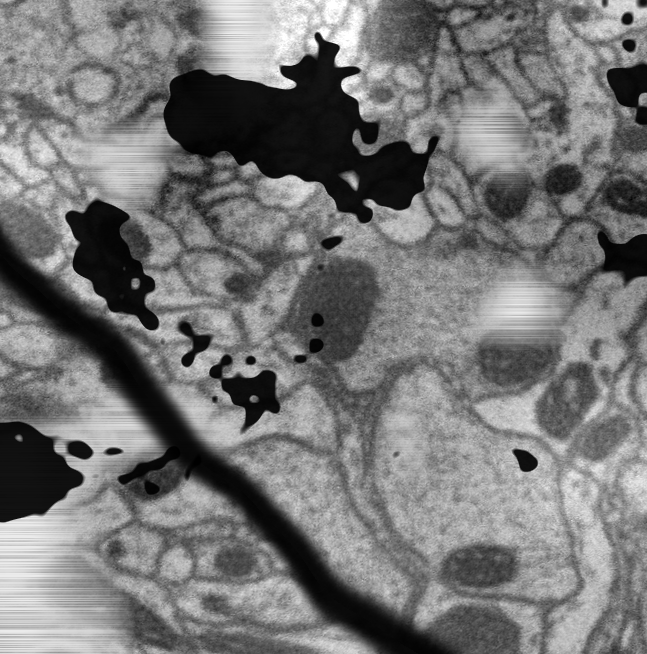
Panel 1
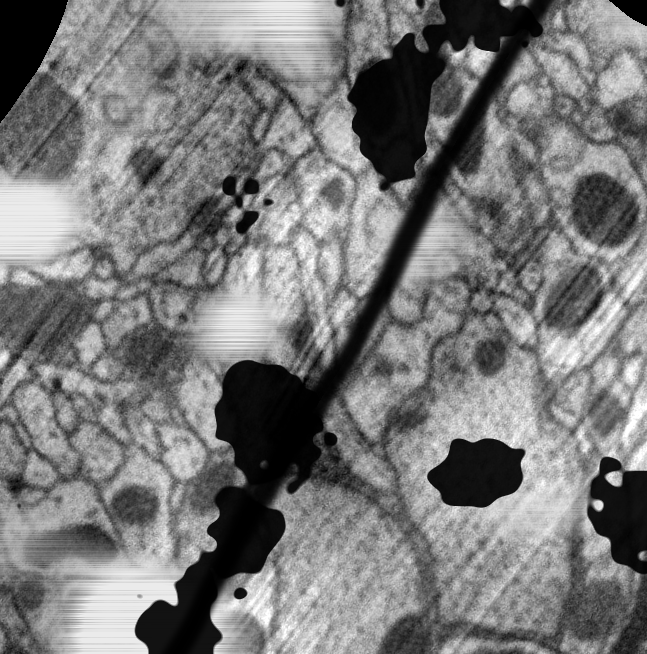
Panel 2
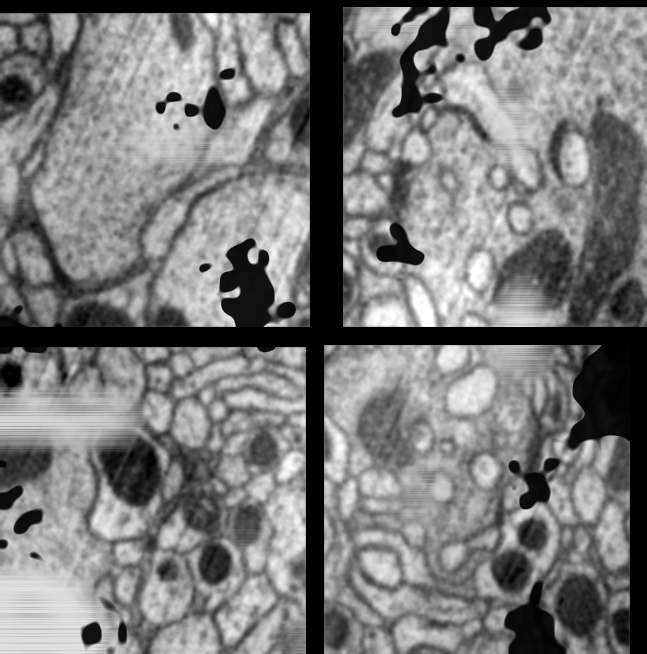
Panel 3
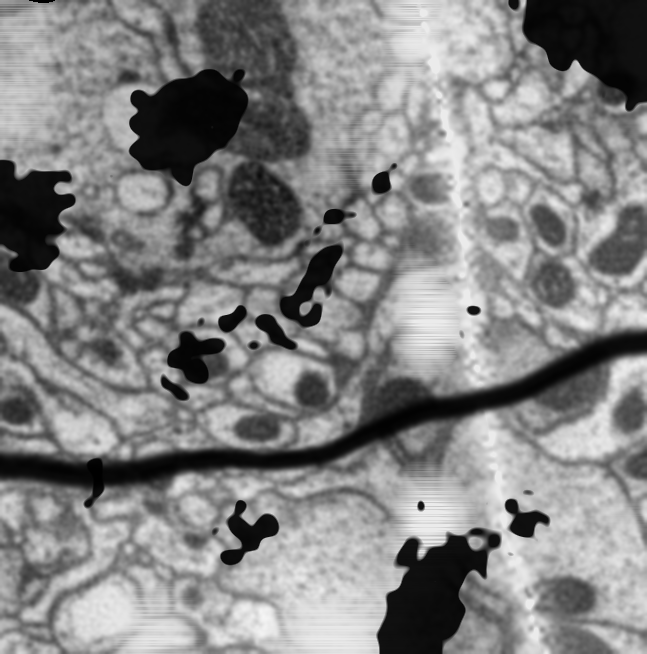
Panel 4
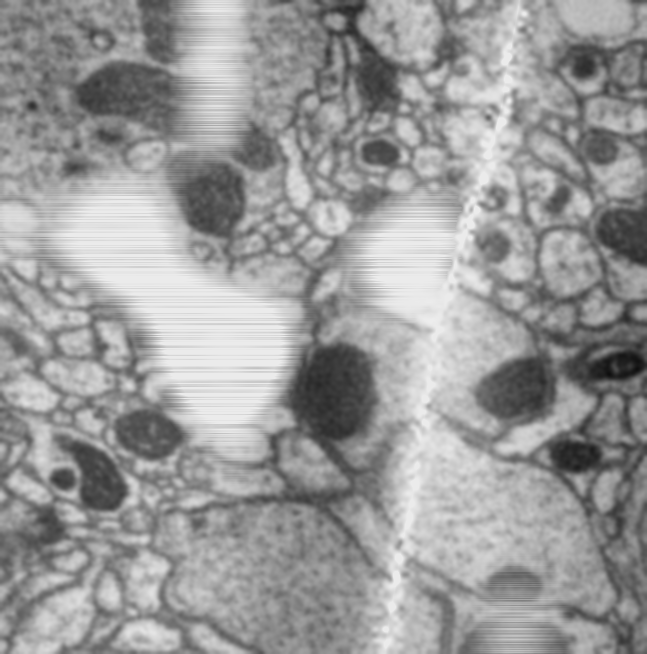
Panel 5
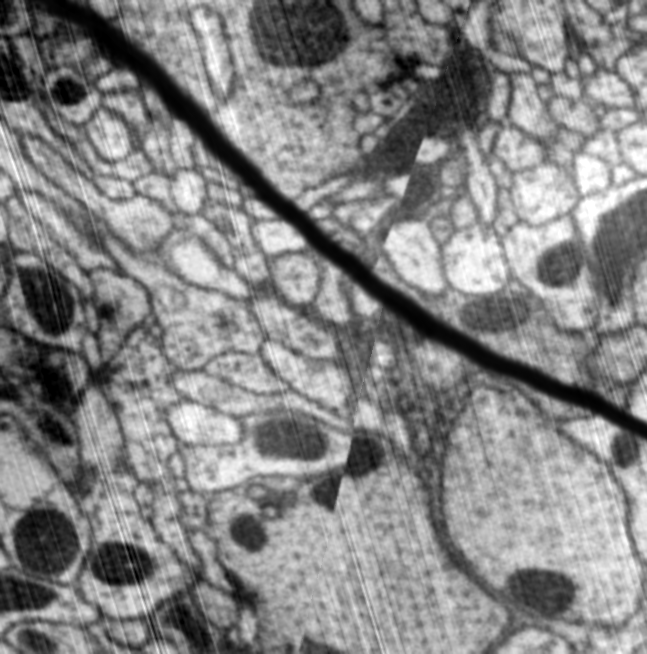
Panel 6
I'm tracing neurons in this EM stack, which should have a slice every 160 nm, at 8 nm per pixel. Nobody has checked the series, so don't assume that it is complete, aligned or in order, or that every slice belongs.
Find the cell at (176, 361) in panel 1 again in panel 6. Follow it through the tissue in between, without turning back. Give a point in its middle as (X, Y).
(248, 372)

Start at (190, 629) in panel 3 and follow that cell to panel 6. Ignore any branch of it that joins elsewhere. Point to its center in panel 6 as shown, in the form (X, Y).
(621, 358)

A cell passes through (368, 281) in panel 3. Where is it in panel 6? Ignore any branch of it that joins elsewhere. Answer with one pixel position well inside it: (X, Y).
(124, 305)

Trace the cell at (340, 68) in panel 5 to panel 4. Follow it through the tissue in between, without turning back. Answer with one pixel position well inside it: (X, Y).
(391, 92)

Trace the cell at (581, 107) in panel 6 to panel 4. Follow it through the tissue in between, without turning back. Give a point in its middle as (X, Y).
(595, 174)

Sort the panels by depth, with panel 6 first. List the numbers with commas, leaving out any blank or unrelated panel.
6, 2, 1, 4, 5, 3

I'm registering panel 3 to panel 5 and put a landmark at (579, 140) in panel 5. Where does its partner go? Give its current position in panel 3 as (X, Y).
(296, 630)

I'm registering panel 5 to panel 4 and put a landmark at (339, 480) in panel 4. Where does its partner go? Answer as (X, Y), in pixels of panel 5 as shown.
(285, 488)

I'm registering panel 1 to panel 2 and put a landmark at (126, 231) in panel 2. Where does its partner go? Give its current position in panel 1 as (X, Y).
(272, 66)

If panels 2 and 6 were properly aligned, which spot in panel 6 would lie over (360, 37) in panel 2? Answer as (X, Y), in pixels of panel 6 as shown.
(57, 200)

